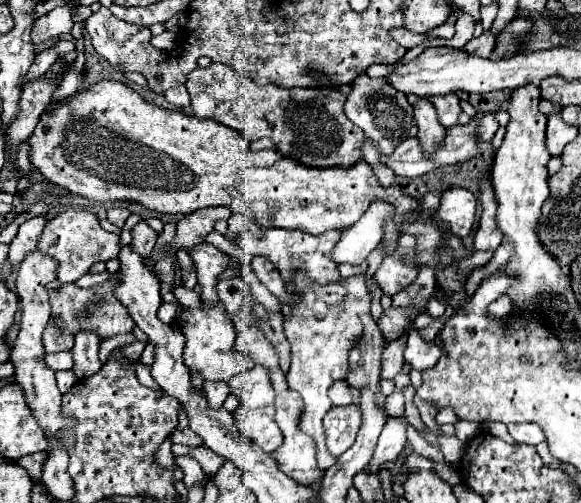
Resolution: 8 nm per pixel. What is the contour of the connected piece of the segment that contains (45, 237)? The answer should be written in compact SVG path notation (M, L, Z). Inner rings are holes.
M69 208L47 222L39 236L37 246L41 254L47 254L59 262L57 268L59 282L75 282L95 262L107 262L119 252L119 236L105 232L91 212L85 212L83 208Z

